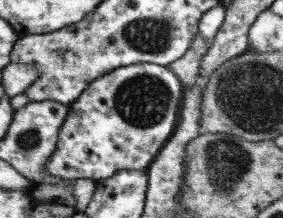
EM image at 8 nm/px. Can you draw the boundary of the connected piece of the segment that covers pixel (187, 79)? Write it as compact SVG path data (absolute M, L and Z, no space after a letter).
M196 32L189 50L179 60L168 66L169 70L175 74L182 84L184 92L191 90L193 86L197 86L201 81L201 64L202 56L207 52L210 46L207 41L203 41L203 37Z

